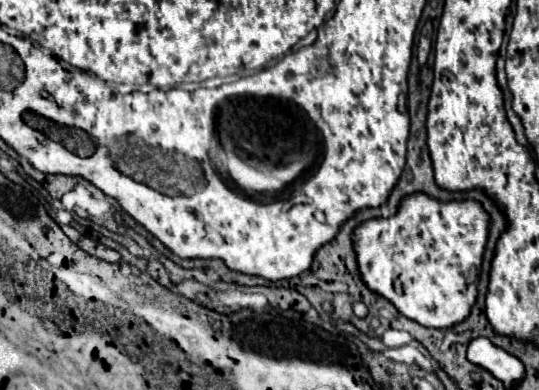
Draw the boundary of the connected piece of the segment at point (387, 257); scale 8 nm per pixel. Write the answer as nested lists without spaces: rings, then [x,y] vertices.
[[[412,194],[412,198],[404,198],[398,214],[390,220],[368,220],[354,230],[354,248],[360,274],[370,290],[388,298],[400,314],[420,322],[422,326],[444,328],[462,322],[464,318],[468,318],[472,302],[476,302],[478,272],[486,246],[488,222],[488,214],[474,200],[436,202],[426,194]]]

